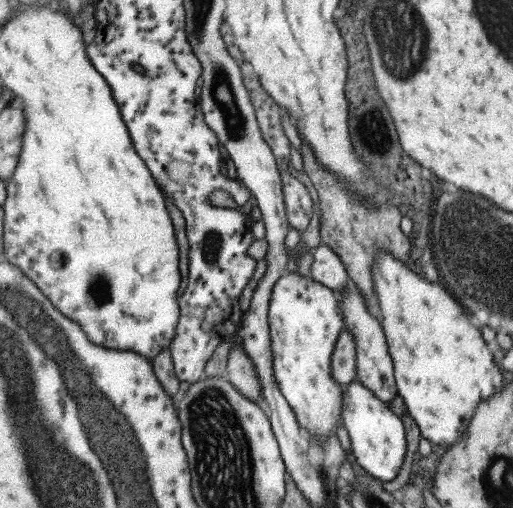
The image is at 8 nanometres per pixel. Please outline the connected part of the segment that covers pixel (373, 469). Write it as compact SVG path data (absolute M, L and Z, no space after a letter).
M352 381L344 387L341 420L349 432L352 454L368 474L382 482L392 482L406 456L404 423L389 409L388 404L376 398L360 381Z

